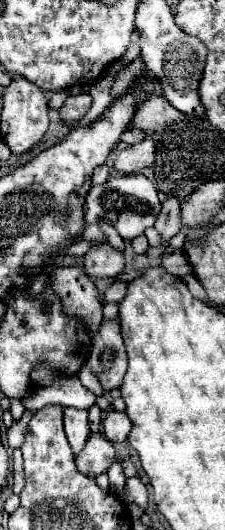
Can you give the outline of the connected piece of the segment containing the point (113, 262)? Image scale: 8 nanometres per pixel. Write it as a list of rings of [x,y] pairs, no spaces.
[[[97,240],[89,248],[89,252],[83,256],[85,272],[93,278],[109,278],[123,272],[125,256],[121,250],[113,248],[109,242]]]

